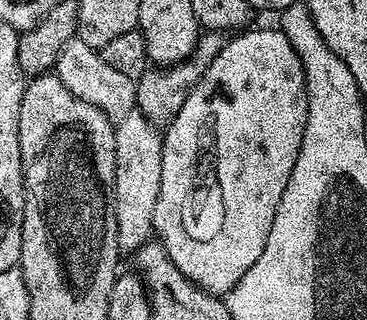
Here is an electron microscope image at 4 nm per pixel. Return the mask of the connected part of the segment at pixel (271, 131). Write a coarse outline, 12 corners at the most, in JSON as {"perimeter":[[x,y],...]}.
{"perimeter":[[280,29],[234,34],[164,128],[156,238],[228,296],[309,116]]}

